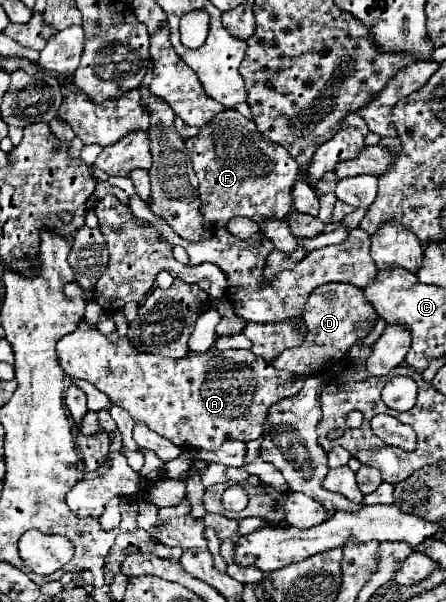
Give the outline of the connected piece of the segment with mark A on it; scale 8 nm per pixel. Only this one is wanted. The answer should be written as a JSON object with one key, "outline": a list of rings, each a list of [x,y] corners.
{"outline":[[[85,320],[79,322],[79,328],[75,332],[63,336],[57,342],[57,358],[67,376],[75,380],[91,382],[97,390],[107,394],[115,406],[121,406],[123,410],[127,410],[135,422],[147,424],[153,432],[171,440],[175,446],[183,450],[189,450],[189,448],[217,450],[217,446],[221,446],[227,440],[251,442],[263,434],[263,422],[267,418],[269,406],[285,398],[293,398],[301,392],[305,378],[301,380],[295,374],[289,374],[287,370],[277,370],[263,360],[243,362],[243,358],[239,358],[241,354],[251,354],[251,352],[249,350],[219,352],[217,348],[209,348],[203,354],[187,352],[187,356],[179,360],[141,354],[131,346],[127,336],[111,342],[99,330],[91,328]]]}

